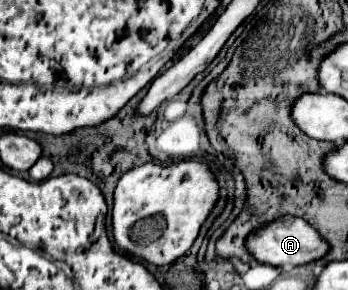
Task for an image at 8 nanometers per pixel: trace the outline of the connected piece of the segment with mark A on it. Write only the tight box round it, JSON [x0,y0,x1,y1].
[246,216,328,268]

